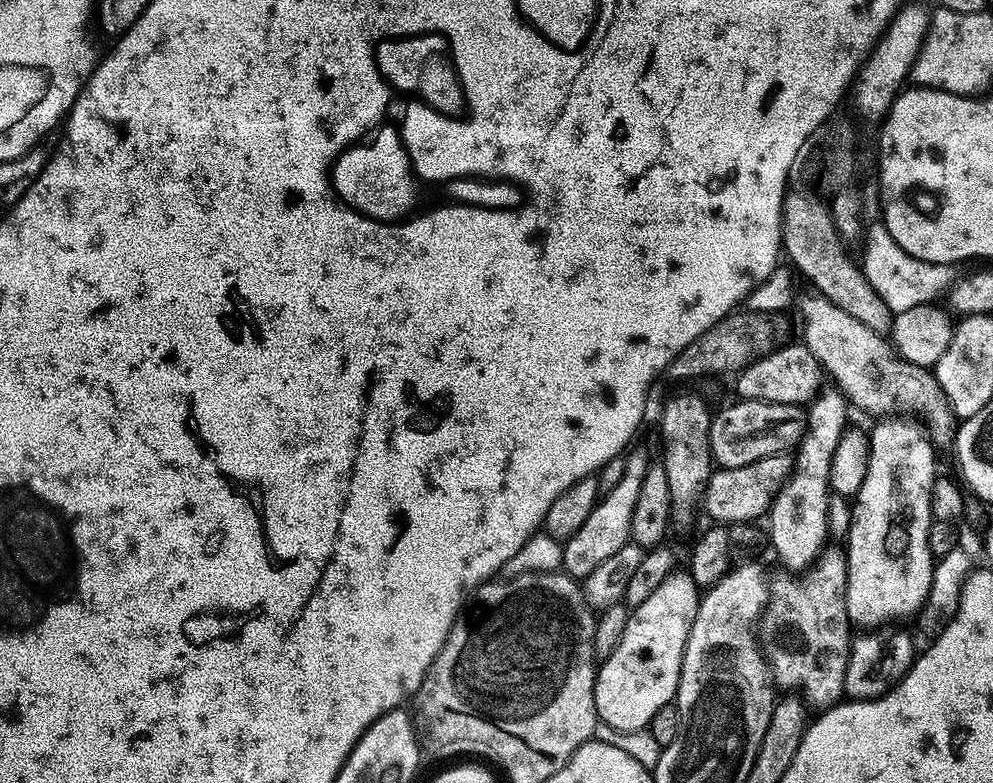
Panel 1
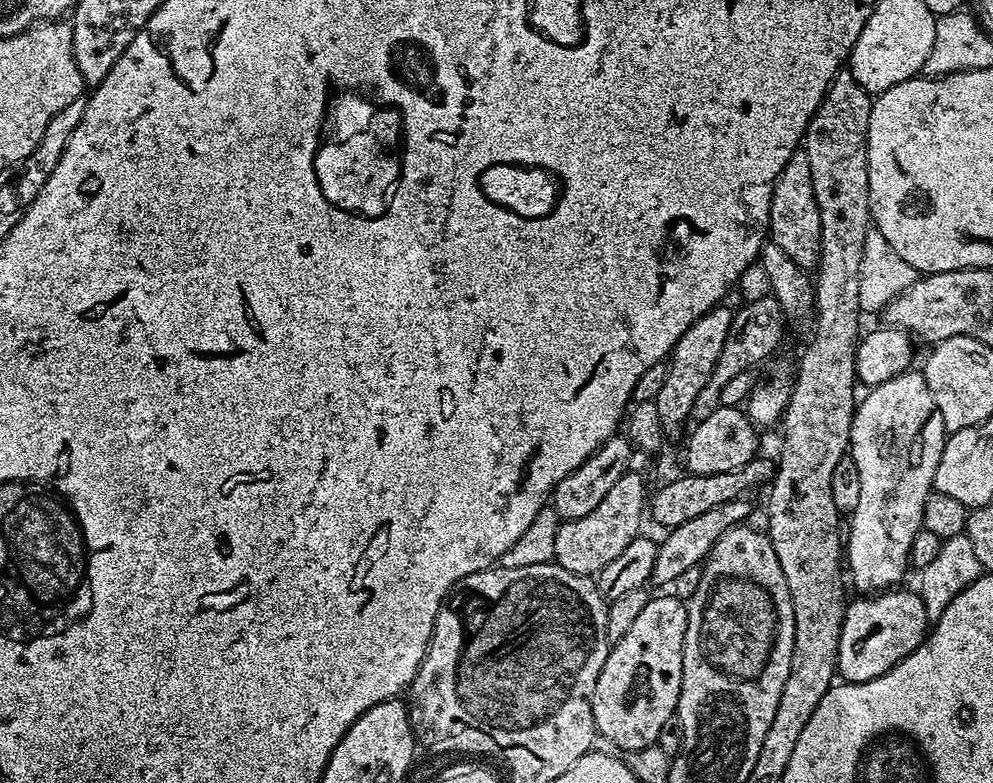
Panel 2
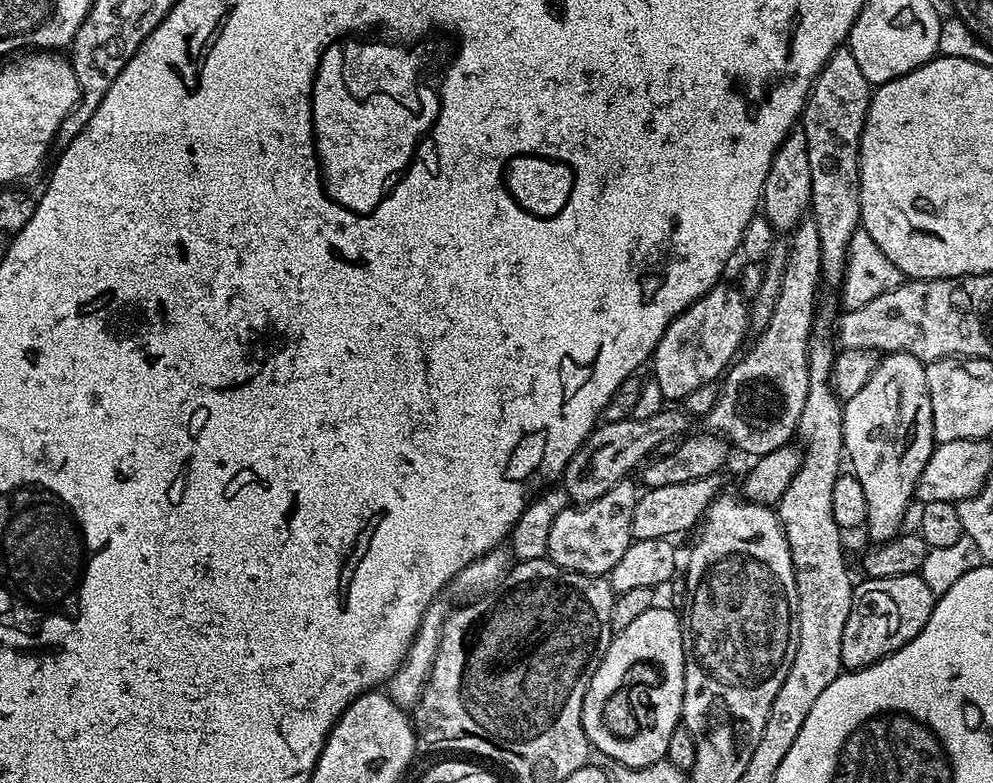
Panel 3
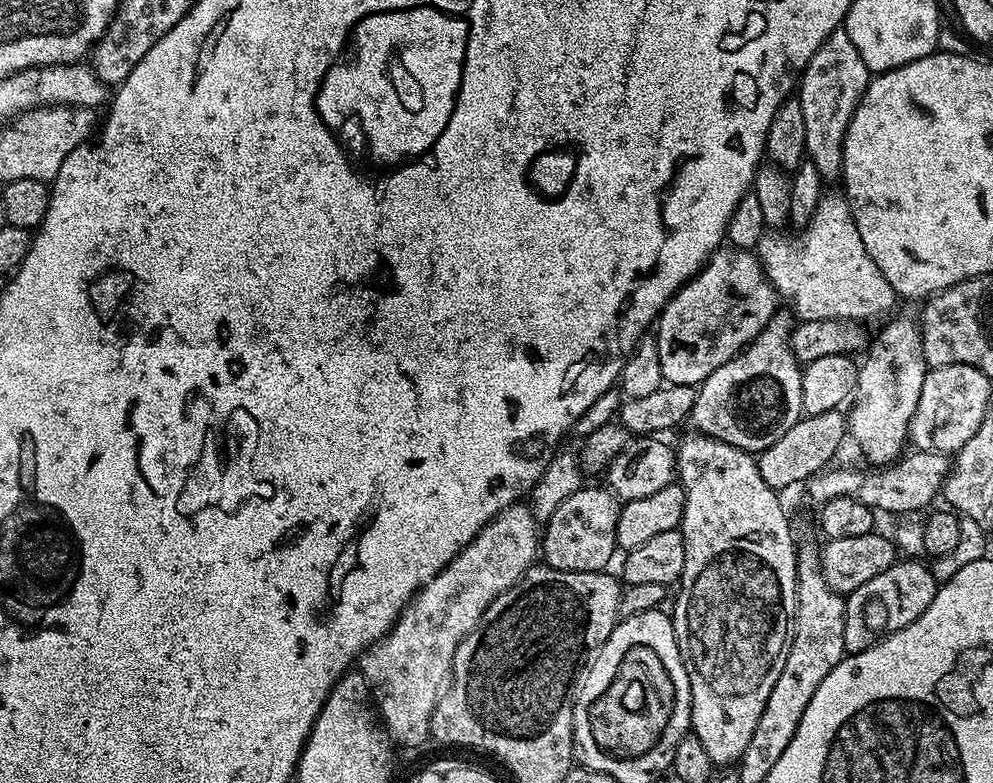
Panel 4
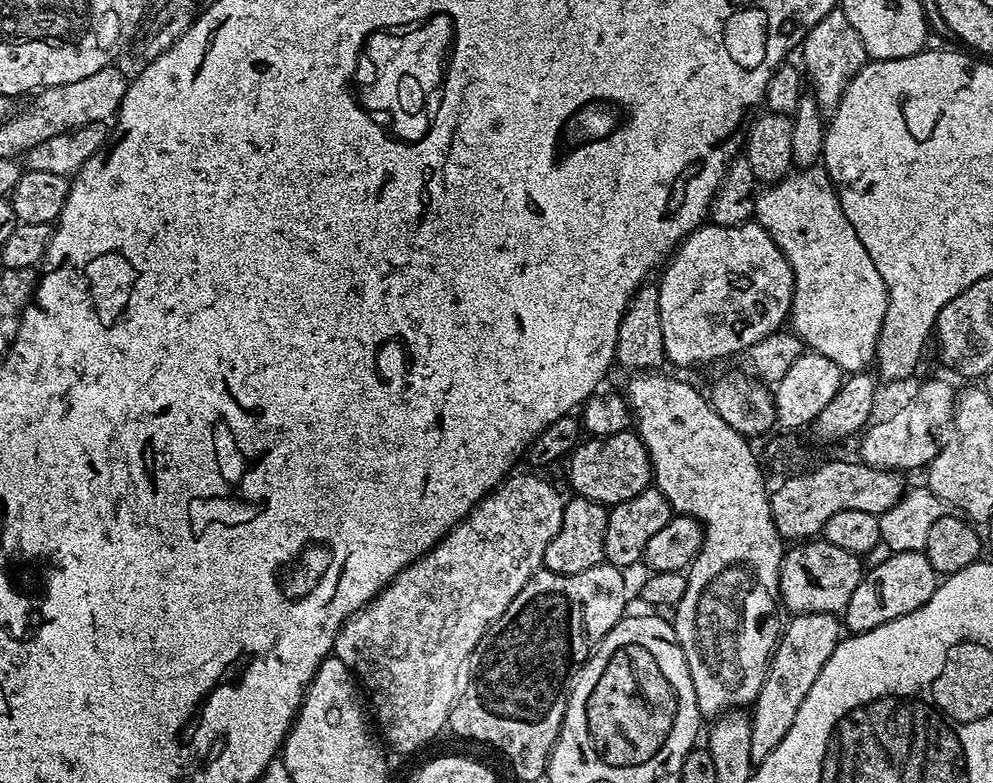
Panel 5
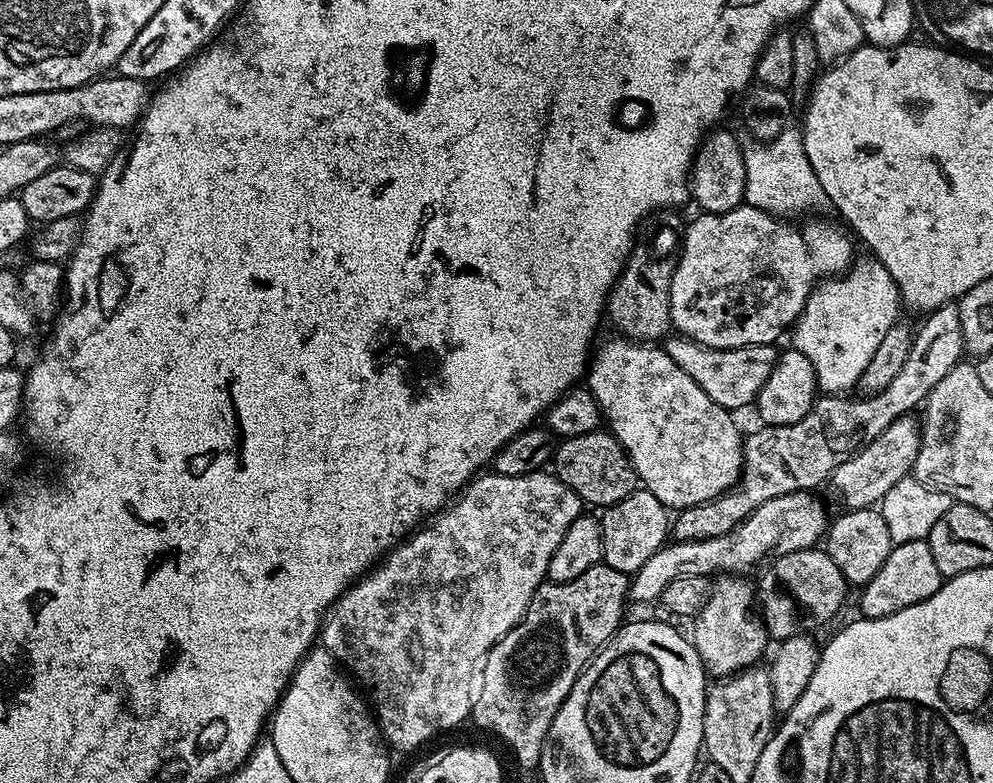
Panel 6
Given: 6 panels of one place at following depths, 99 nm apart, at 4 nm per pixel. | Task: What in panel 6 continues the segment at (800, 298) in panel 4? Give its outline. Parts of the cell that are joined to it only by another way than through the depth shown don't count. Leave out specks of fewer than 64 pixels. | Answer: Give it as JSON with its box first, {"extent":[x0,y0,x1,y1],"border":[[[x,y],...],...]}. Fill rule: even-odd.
{"extent":[744,127,901,394],"border":[[[788,127],[782,134],[767,142],[749,143],[744,150],[746,162],[746,190],[744,203],[766,210],[771,216],[796,218],[811,208],[825,207],[828,204],[826,194],[822,190],[822,182],[818,182],[818,174],[814,174],[814,166],[810,166],[810,158],[806,158],[804,142],[795,127]],[[874,258],[867,259],[857,259],[847,272],[817,284],[790,332],[791,347],[797,348],[799,352],[806,354],[806,358],[810,358],[814,366],[817,389],[824,394],[844,394],[849,391],[847,388],[855,389],[862,378],[862,370],[870,366],[870,358],[874,358],[878,346],[882,346],[886,330],[890,330],[890,326],[894,326],[901,319],[900,291],[894,278],[890,278],[890,270],[886,270],[886,266],[882,266],[882,262]]]}

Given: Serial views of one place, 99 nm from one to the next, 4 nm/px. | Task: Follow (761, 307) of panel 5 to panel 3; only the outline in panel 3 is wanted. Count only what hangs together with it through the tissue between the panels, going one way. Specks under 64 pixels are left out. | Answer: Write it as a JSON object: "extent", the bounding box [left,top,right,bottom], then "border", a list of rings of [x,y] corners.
{"extent":[650,287,750,402],"border":[[[724,287],[712,288],[702,298],[694,301],[686,311],[678,314],[678,318],[674,318],[674,322],[670,322],[670,326],[666,326],[650,361],[651,375],[658,382],[658,386],[662,386],[665,401],[680,402],[676,400],[686,399],[691,392],[698,391],[703,384],[708,384],[711,380],[716,379],[719,381],[725,375],[729,365],[737,359],[738,353],[741,351],[740,343],[743,342],[744,335],[749,335],[750,332],[748,322],[749,301],[746,296],[744,300],[743,294],[738,289]]]}

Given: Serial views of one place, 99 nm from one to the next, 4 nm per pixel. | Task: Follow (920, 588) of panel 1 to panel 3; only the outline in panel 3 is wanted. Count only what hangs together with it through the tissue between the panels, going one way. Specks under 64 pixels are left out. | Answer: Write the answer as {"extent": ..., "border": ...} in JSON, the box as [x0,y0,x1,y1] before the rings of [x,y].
{"extent":[843,352,934,542],"border":[[[890,352],[879,357],[875,370],[870,374],[866,386],[854,394],[854,398],[843,401],[844,452],[846,460],[852,463],[851,475],[862,482],[862,491],[866,494],[868,523],[866,533],[872,542],[890,540],[901,531],[900,523],[904,520],[904,511],[908,503],[913,503],[916,483],[930,462],[934,447],[932,439],[932,407],[930,394],[926,386],[926,365],[924,361],[905,352]]]}

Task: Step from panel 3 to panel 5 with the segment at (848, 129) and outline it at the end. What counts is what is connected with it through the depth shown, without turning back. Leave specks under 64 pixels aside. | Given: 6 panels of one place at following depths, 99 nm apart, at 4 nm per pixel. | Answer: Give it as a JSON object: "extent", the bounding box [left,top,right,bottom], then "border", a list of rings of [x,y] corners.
{"extent":[802,6,869,114],"border":[[[837,6],[818,22],[806,34],[802,45],[804,52],[803,71],[806,73],[806,84],[810,87],[810,95],[818,102],[821,113],[831,114],[836,111],[838,102],[842,98],[844,88],[848,85],[854,74],[862,65],[867,64],[869,57],[866,54],[866,46],[862,46],[862,38],[858,38],[858,30],[850,26],[850,18],[846,18],[844,9]]]}

